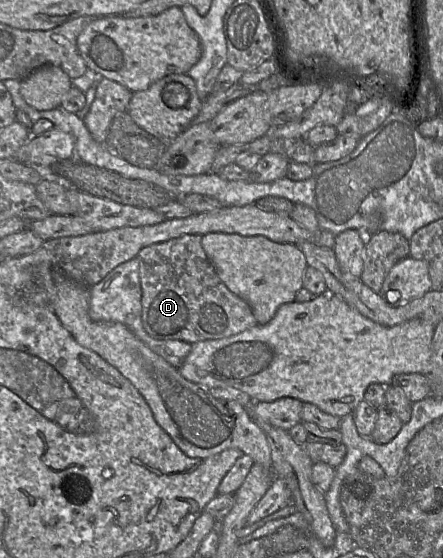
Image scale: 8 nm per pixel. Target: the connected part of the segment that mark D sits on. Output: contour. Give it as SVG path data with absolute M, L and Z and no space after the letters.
M183 235L162 243L152 244L137 255L142 289L142 322L145 331L158 340L181 340L191 345L206 340L223 339L257 325L251 307L232 293L219 278L207 258L201 235Z

